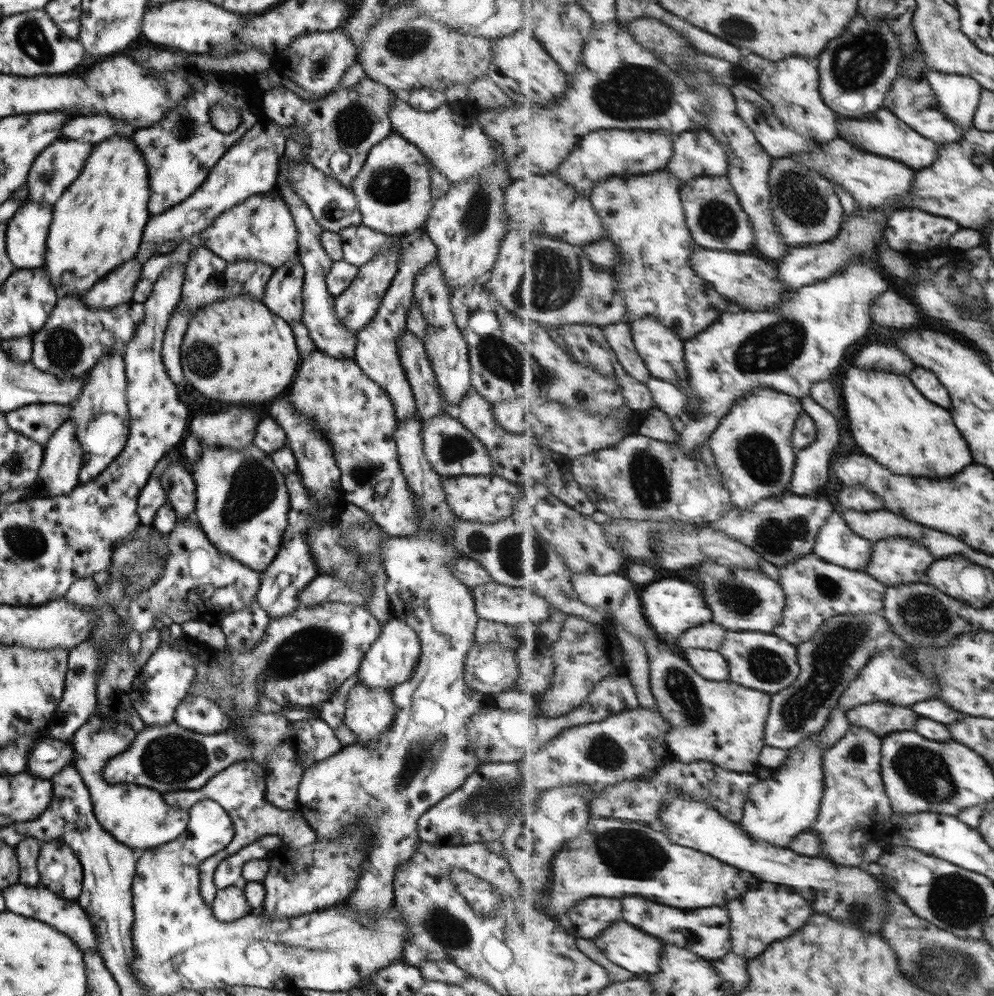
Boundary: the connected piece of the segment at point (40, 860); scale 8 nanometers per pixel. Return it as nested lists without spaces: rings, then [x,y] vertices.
[[[50,840],[38,850],[36,869],[40,885],[61,899],[77,902],[82,888],[82,868],[71,849]]]

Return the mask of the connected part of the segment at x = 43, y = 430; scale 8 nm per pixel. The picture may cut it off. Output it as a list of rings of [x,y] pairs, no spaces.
[[[31,403],[11,410],[2,417],[11,430],[43,446],[54,430],[68,419],[67,415],[69,405]]]

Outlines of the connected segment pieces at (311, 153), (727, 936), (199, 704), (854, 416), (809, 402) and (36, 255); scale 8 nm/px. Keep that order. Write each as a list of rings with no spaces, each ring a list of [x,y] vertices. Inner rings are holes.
[[[362,79],[354,86],[339,89],[339,91],[329,92],[321,101],[301,101],[292,91],[283,87],[272,87],[260,94],[258,101],[259,113],[265,114],[273,122],[280,126],[298,126],[310,137],[310,145],[305,148],[305,162],[313,168],[325,174],[325,176],[339,181],[343,186],[351,188],[351,181],[355,179],[357,173],[361,171],[363,163],[369,150],[379,143],[387,135],[391,134],[390,120],[388,119],[388,104],[393,99],[399,99],[403,94],[389,90],[381,84],[377,84],[371,79]]]
[[[627,896],[622,902],[624,920],[631,922],[633,926],[639,926],[641,930],[647,930],[647,934],[661,938],[665,943],[687,948],[711,961],[719,960],[732,952],[731,917],[725,906],[699,908],[697,912],[687,912],[651,902],[641,896]]]
[[[185,695],[175,707],[175,724],[199,734],[213,734],[225,731],[229,718],[215,702],[203,696]]]
[[[849,368],[841,388],[854,440],[864,454],[895,474],[946,478],[974,463],[970,444],[953,422],[950,409],[927,400],[908,375]]]
[[[812,396],[800,399],[804,412],[808,413],[815,421],[818,428],[816,441],[809,447],[802,449],[798,453],[796,460],[796,469],[794,472],[794,480],[792,480],[790,494],[801,496],[814,496],[825,489],[825,484],[829,482],[829,474],[831,474],[832,458],[836,455],[835,449],[839,446],[841,440],[841,432],[839,432],[840,423],[837,418],[829,412],[824,406],[821,406]]]
[[[25,201],[6,221],[5,250],[16,269],[35,269],[45,264],[44,252],[52,206]]]

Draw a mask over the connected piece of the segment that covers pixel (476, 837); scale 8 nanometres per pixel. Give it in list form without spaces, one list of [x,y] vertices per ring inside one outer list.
[[[517,763],[481,764],[464,778],[461,786],[430,806],[416,824],[419,840],[433,846],[471,845],[491,842],[506,836],[509,820],[520,812],[535,812],[545,790],[522,784]]]

